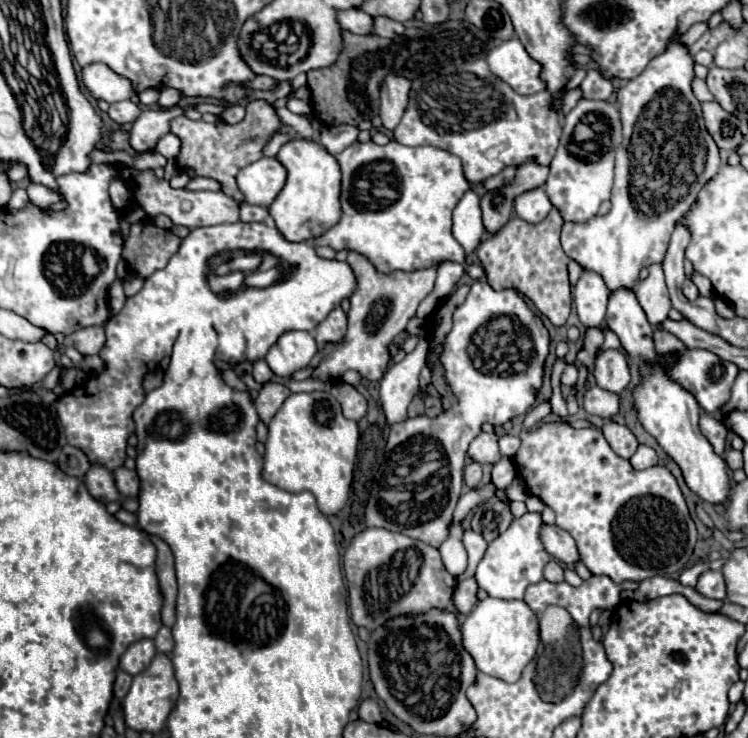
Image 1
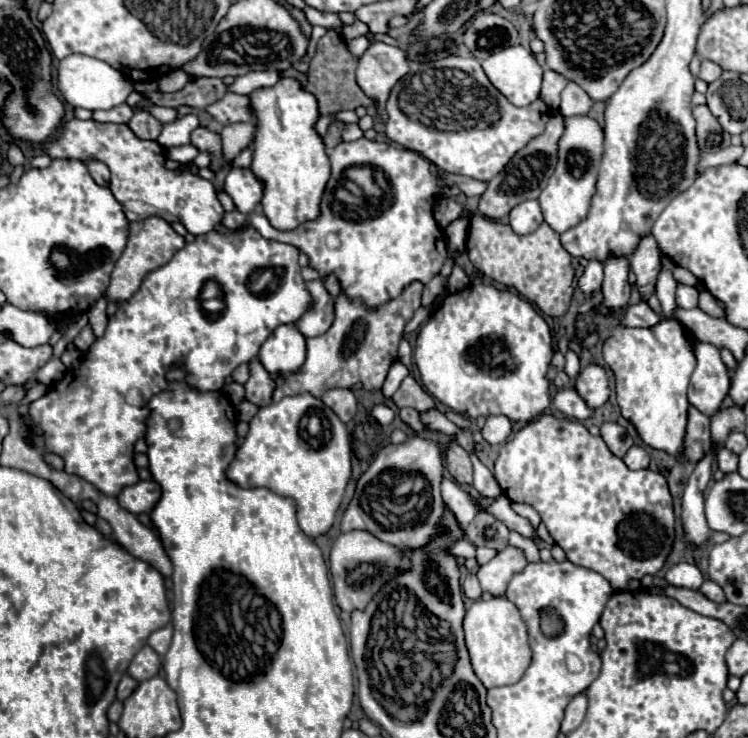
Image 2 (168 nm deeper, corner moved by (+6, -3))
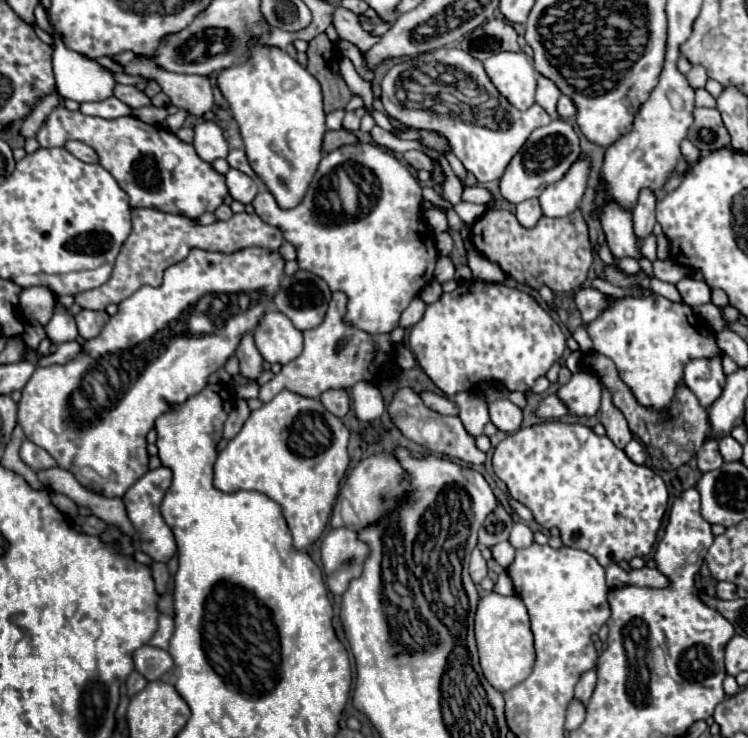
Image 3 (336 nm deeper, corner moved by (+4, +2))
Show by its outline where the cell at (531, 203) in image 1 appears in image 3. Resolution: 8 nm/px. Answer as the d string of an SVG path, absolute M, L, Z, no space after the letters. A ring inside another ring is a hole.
M531 198L531 200L525 200L525 202L517 204L517 212L515 214L517 214L519 224L525 226L525 228L533 228L537 224L537 220L543 216L537 198Z

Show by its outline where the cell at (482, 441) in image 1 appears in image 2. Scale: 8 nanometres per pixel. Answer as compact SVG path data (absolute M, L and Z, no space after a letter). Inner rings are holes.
M489 415L485 427L481 429L485 441L489 441L491 445L505 443L505 439L511 435L511 431L513 431L513 423L505 415Z

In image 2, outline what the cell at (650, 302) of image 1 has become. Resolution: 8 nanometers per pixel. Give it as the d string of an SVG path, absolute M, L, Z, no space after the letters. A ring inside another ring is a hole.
M643 235L639 239L637 249L629 255L631 269L637 275L637 285L643 299L649 299L651 285L657 279L657 265L659 265L659 251L653 235Z

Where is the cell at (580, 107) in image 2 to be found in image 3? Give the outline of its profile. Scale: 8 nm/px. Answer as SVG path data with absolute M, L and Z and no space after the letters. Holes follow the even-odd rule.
M563 94L563 96L559 98L557 112L559 112L559 116L561 116L561 118L569 118L569 116L575 116L575 114L577 114L577 108L575 108L573 100L571 100L569 96L565 96L565 94Z

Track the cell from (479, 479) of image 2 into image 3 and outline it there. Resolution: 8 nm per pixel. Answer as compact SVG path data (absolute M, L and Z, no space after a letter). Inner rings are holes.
M455 394L453 402L459 406L459 418L465 426L465 430L471 436L481 436L483 434L483 426L489 422L489 414L487 414L487 402L483 402L479 396L475 394Z

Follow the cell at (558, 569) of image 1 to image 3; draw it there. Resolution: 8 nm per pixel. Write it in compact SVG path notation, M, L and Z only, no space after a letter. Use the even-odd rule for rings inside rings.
M517 522L517 524L513 526L513 530L511 530L509 542L511 542L515 548L529 548L535 540L533 540L531 528L529 528L527 524L523 524L523 522Z

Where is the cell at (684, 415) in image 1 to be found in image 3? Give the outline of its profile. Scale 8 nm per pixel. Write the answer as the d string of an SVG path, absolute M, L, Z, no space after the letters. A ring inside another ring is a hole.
M659 294L645 300L611 300L611 306L587 326L587 332L593 340L593 350L615 362L619 378L631 388L637 402L657 414L669 414L675 392L683 384L683 368L689 360L721 354L715 332L687 304L669 302Z

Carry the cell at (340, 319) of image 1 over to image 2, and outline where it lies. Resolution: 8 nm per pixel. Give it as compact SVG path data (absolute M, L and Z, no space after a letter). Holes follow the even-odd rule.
M319 279L307 281L305 289L309 291L313 301L309 311L305 311L305 315L301 315L301 319L297 319L295 325L305 337L317 337L317 335L323 335L333 323L333 317L335 317L333 297L329 295L329 291Z

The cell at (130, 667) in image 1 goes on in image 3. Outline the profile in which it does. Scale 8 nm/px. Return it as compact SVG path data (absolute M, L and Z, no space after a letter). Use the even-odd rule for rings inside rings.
M149 644L141 646L133 654L133 662L135 662L135 670L143 674L147 680L159 680L167 670L173 668L173 658L169 656L169 652L161 648L153 648Z

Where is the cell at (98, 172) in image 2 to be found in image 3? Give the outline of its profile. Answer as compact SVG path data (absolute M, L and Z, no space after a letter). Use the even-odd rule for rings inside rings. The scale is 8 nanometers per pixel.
M67 142L65 148L67 148L75 158L79 158L81 162L87 162L87 164L97 164L97 162L99 162L97 152L95 152L91 146L83 144L83 142Z

